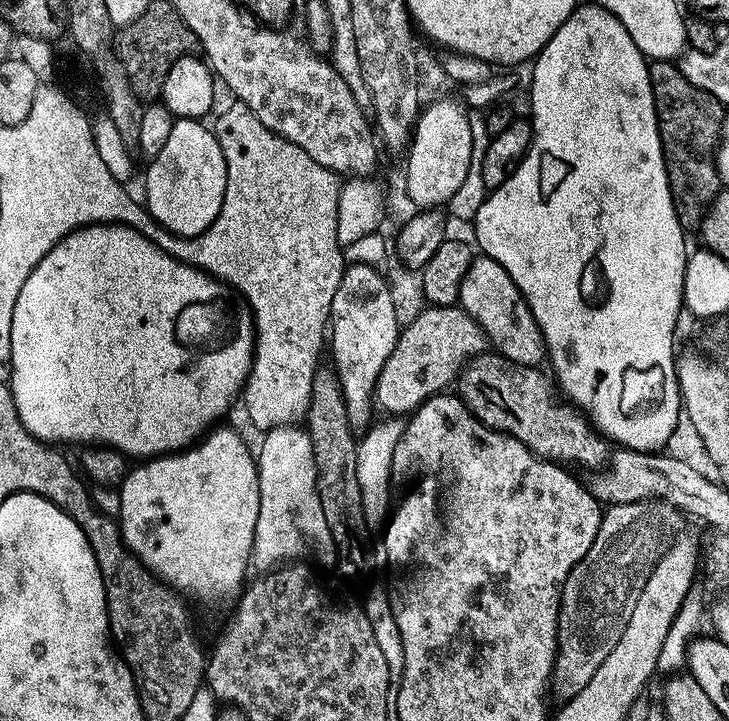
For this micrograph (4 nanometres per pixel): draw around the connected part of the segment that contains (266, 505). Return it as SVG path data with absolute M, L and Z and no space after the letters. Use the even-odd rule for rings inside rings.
M283 424L280 428L267 429L263 436L260 452L258 448L255 453L258 474L258 522L254 526L250 561L251 567L260 574L270 572L285 562L299 561L307 552L314 551L320 543L323 545L327 534L326 521L316 489L314 450L311 449L307 431L296 424Z

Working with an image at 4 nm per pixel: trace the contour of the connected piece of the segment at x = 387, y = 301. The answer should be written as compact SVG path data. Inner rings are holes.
M349 263L344 270L344 277L334 293L332 315L330 317L330 364L336 370L337 380L341 384L342 398L345 399L346 414L353 429L364 430L369 427L374 416L372 395L378 382L378 374L382 374L382 366L386 366L386 358L394 350L396 341L400 339L401 321L396 321L396 304L392 301L392 288L384 281L384 276L376 268L368 264Z

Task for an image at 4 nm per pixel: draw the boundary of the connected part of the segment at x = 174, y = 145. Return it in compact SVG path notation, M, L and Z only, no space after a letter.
M173 119L170 136L162 150L147 161L148 173L144 176L143 203L148 212L165 230L175 236L190 237L202 234L218 218L222 198L226 194L226 158L215 131L203 119Z

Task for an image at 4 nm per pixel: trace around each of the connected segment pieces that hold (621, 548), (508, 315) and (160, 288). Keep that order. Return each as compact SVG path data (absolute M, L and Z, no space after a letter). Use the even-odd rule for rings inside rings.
M663 500L614 504L601 515L598 534L590 550L586 550L586 554L574 566L574 570L570 570L560 595L556 661L552 667L550 681L551 695L556 695L557 701L573 700L584 689L586 682L594 678L594 670L602 666L602 661L609 656L610 650L618 646L618 638L622 638L622 630L626 630L626 622L630 622L630 614L634 614L638 594L642 594L654 566L663 558L668 547L681 531L680 519L682 519L681 513Z
M480 254L470 262L470 270L466 270L466 278L462 278L458 304L482 326L489 345L501 356L510 358L510 362L540 368L547 361L548 347L534 314L530 314L526 298L522 298L518 286L514 286L514 278L510 278L494 258Z
M90 224L86 228L74 230L66 238L62 238L50 250L50 254L46 254L46 258L42 258L42 262L38 262L38 266L34 266L32 273L26 278L26 286L22 286L22 294L18 294L18 302L14 302L14 314L12 315L12 325L10 326L10 350L12 358L10 361L10 387L12 397L16 403L18 410L18 418L26 426L26 430L30 430L30 434L34 434L38 439L45 442L59 442L64 444L80 444L79 446L107 446L116 448L119 452L123 452L129 458L155 458L165 454L181 451L199 441L228 412L228 407L232 403L237 403L238 397L244 391L244 384L248 380L248 372L252 368L252 355L256 353L256 329L254 321L247 311L231 312L228 309L228 292L223 280L216 279L215 276L208 275L200 268L194 267L193 264L184 264L181 260L175 260L168 252L164 252L154 242L150 242L141 232L135 232L134 229L128 227L127 224Z

